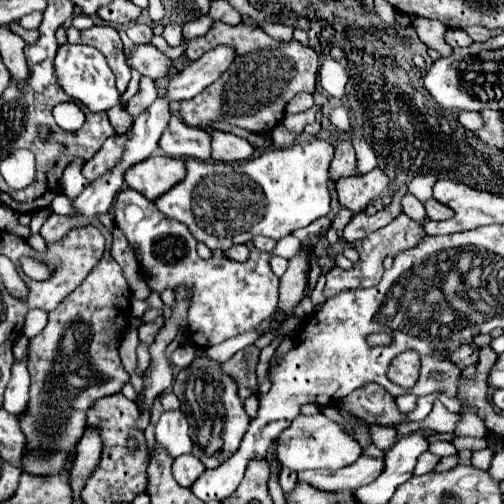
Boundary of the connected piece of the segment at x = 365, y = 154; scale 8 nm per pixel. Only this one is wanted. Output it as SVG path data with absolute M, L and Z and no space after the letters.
M353 127L353 147L355 147L355 153L357 153L357 163L355 163L355 169L359 173L369 173L377 163L375 163L375 153L371 151L371 147L367 147L367 143L361 139L361 133L357 131L357 127Z

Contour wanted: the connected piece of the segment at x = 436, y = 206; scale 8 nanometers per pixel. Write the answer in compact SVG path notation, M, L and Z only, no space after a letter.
M429 199L425 203L425 209L427 209L427 217L431 217L433 221L441 221L441 219L449 219L455 215L455 211L451 211L449 207L443 207L443 203L435 201L435 199Z

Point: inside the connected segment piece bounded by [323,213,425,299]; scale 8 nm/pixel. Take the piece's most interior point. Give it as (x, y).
(402, 233)

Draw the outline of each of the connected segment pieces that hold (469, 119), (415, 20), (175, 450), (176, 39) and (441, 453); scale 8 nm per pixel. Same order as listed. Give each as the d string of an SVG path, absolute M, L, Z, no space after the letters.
M461 111L461 113L457 113L457 119L459 119L459 123L461 123L463 127L467 127L469 131L477 131L477 129L483 127L483 119L481 119L479 113Z
M411 15L409 19L415 25L415 29L419 31L419 39L428 48L438 51L439 55L451 55L453 49L445 43L445 31L447 31L447 27L443 23L427 19L427 17L415 17L415 15Z
M181 409L177 411L163 411L157 429L155 439L161 443L173 457L179 457L183 453L191 451L191 437L189 437L189 423Z
M167 25L165 31L163 31L163 39L169 43L169 45L179 45L181 43L181 27L179 25Z
M447 441L431 443L431 445L429 445L429 451L431 451L433 455L437 455L437 457L445 457L445 455L453 455L453 453L457 453L457 449L455 449L451 443L447 443Z

